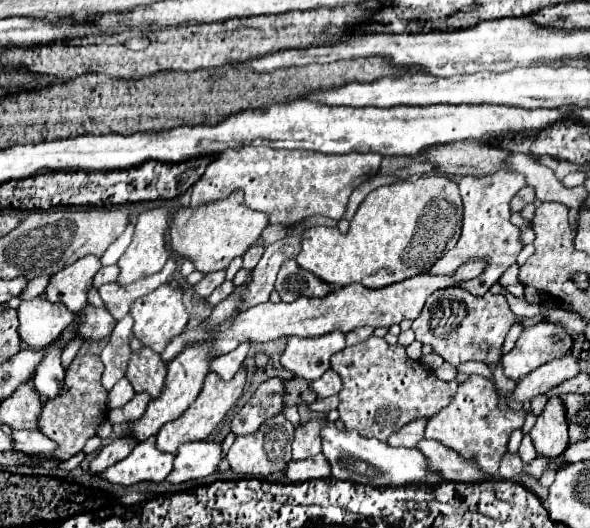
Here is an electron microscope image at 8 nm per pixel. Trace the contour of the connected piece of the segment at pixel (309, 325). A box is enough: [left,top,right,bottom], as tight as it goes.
[213,260,485,356]

